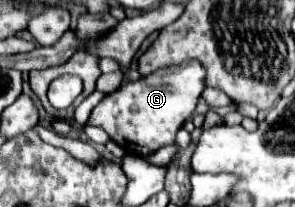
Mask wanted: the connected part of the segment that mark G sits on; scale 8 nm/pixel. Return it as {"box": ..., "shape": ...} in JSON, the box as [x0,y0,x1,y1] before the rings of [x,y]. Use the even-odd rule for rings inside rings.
{"box":[88,60,206,156],"shape":[[[186,60],[180,66],[164,68],[136,82],[128,82],[116,92],[106,94],[106,98],[92,110],[88,124],[102,126],[126,152],[148,156],[174,142],[176,132],[196,108],[196,102],[204,90],[204,76],[206,72],[198,60]]]}

